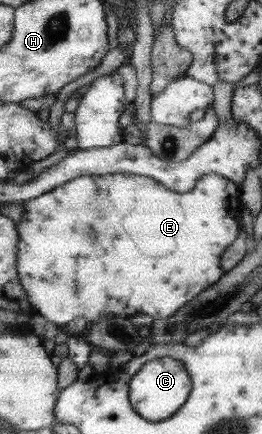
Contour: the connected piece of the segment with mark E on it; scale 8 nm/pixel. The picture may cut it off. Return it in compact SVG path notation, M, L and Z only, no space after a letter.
M106 173L95 176L81 176L67 181L63 185L54 187L42 193L39 197L24 201L22 219L16 222L19 241L17 242L17 273L19 281L27 294L27 302L32 310L39 313L56 324L63 327L66 323L84 317L89 325L99 322L102 315L109 317L130 318L136 313L145 313L153 319L165 319L173 315L179 307L191 301L217 283L223 277L224 269L221 269L220 259L222 253L233 243L238 236L238 223L241 221L243 204L240 202L239 185L225 179L222 175L202 175L191 191L185 193L171 192L160 181L147 176L138 176L131 173Z

